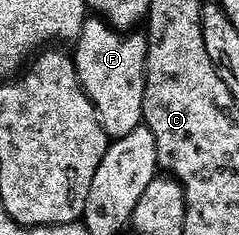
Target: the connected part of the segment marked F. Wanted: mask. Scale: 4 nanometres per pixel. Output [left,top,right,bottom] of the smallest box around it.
[72,16,146,139]

